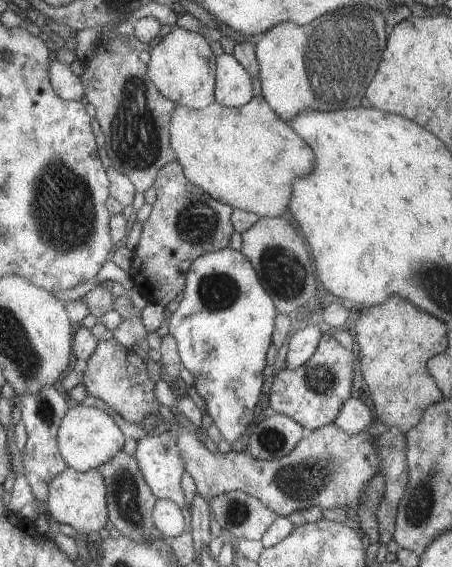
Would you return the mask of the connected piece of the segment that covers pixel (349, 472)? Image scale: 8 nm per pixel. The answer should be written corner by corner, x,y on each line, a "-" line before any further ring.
189,423
178,425
176,447
184,461
184,469
194,482
198,495
208,503
212,497
227,491
240,490
262,502
277,516
308,507
332,510
343,507
356,509
364,487
379,471
380,457
372,445
374,431
367,428
354,435
342,433
334,423
323,425
306,434
296,447
280,459
262,460
246,455
244,451
218,453
209,451
196,437
197,428

